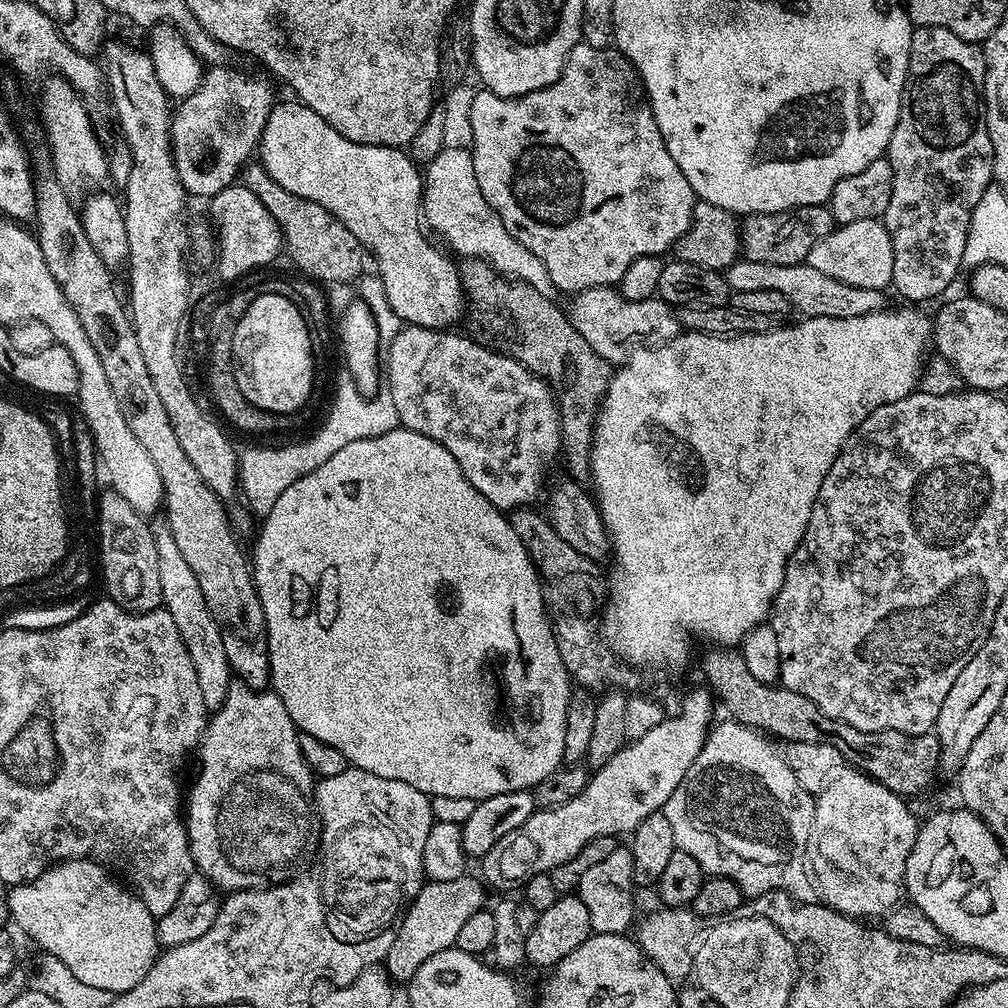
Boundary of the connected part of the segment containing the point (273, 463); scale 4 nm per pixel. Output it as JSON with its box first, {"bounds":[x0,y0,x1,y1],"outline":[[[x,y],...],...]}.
{"bounds":[238,382,401,518],"outline":[[[351,382],[340,384],[336,388],[336,397],[332,400],[332,409],[324,420],[324,425],[309,440],[301,444],[284,444],[281,448],[248,448],[238,456],[238,492],[248,503],[248,508],[257,518],[270,514],[274,502],[282,495],[282,490],[294,486],[298,478],[310,474],[330,454],[338,454],[342,446],[350,446],[350,442],[358,442],[362,438],[374,438],[395,428],[401,427],[398,410],[394,410],[394,402],[386,394],[369,397],[358,392]]]}

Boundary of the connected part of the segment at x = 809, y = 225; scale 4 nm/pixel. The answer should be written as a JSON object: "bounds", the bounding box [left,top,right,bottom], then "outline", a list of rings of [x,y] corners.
{"bounds":[738,204,833,266],"outline":[[[815,204],[809,208],[791,208],[788,212],[743,217],[738,228],[738,239],[743,259],[750,262],[774,262],[778,266],[794,266],[805,263],[810,250],[833,229],[831,210],[825,205]]]}

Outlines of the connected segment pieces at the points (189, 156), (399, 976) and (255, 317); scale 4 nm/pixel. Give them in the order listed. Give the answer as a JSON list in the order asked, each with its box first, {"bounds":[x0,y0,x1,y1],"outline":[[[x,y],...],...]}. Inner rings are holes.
[{"bounds":[171,67,274,198],"outline":[[[209,67],[201,75],[199,88],[183,97],[177,103],[180,105],[177,108],[175,105],[171,113],[172,157],[178,178],[189,197],[211,198],[226,190],[226,186],[237,183],[242,169],[253,159],[262,138],[262,130],[272,113],[274,97],[271,86],[262,77],[247,76],[234,67]]]},{"bounds":[386,874,485,981],"outline":[[[466,874],[462,878],[454,878],[454,882],[428,882],[421,887],[419,894],[408,904],[394,938],[394,946],[390,946],[386,957],[386,971],[393,981],[411,980],[414,974],[418,974],[418,966],[422,966],[426,958],[434,958],[434,954],[455,945],[458,929],[472,915],[485,911],[485,885],[477,880],[472,874]]]},{"bounds":[232,290,314,414],"outline":[[[271,290],[261,291],[254,298],[254,302],[250,302],[246,314],[242,314],[242,318],[234,330],[232,369],[234,370],[234,378],[238,378],[238,390],[242,390],[242,394],[246,394],[250,403],[267,412],[277,414],[296,412],[307,402],[308,395],[313,395],[313,365],[314,357],[310,334],[298,312],[298,307],[294,306],[288,298]]]}]

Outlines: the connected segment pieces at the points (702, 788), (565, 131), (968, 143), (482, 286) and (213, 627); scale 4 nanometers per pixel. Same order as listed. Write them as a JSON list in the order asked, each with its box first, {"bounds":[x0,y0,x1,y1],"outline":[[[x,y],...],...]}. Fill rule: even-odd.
[{"bounds":[662,718,816,902],"outline":[[[724,718],[721,724],[720,721],[713,723],[698,758],[694,758],[690,770],[686,770],[686,778],[682,778],[678,790],[664,803],[662,814],[674,830],[677,849],[698,858],[708,876],[728,876],[748,898],[782,891],[804,902],[814,892],[806,861],[810,856],[808,839],[816,801],[813,793],[799,785],[781,749],[775,746],[767,735],[731,718]]]},{"bounds":[470,42,697,294],"outline":[[[583,42],[576,44],[574,50],[564,63],[562,74],[558,82],[546,86],[542,90],[534,90],[525,96],[511,96],[502,98],[498,94],[487,90],[477,91],[474,106],[470,106],[470,130],[472,142],[471,156],[474,164],[474,175],[478,180],[478,187],[502,220],[503,226],[527,250],[546,266],[546,273],[550,276],[553,289],[567,294],[585,292],[591,288],[606,288],[619,285],[624,279],[630,264],[643,256],[663,257],[664,251],[671,249],[676,241],[682,239],[690,230],[692,215],[697,202],[697,194],[686,182],[686,174],[678,170],[674,158],[670,158],[670,150],[666,150],[666,142],[662,142],[662,134],[658,130],[658,122],[654,122],[652,108],[648,105],[648,93],[645,92],[640,76],[636,73],[632,63],[615,47],[599,48]]]},{"bounds":[882,27,994,302],"outline":[[[917,27],[913,31],[908,80],[904,83],[898,126],[894,126],[886,158],[894,170],[894,194],[890,194],[890,206],[886,206],[882,217],[893,243],[891,287],[908,302],[943,297],[956,271],[964,264],[974,206],[978,206],[978,198],[986,194],[994,180],[994,150],[984,117],[984,53],[973,41],[958,38],[958,34],[950,34],[945,28]]]},{"bounds":[459,259,614,485],"outline":[[[465,259],[459,265],[460,269],[460,285],[464,288],[464,299],[466,301],[466,321],[472,329],[470,335],[473,340],[477,340],[479,344],[486,345],[494,352],[500,352],[504,356],[514,358],[523,368],[528,369],[534,376],[540,376],[555,389],[556,402],[560,410],[560,456],[562,457],[562,464],[568,467],[567,475],[571,479],[576,480],[578,483],[587,485],[592,474],[592,430],[596,427],[596,413],[600,411],[600,403],[604,400],[606,390],[612,381],[612,373],[614,371],[613,365],[609,364],[606,358],[602,358],[602,354],[598,354],[590,347],[590,342],[586,342],[586,338],[582,338],[582,334],[578,334],[578,330],[574,330],[572,321],[568,319],[568,313],[562,307],[559,308],[554,301],[551,300],[551,295],[534,290],[533,286],[528,285],[526,282],[518,279],[513,279],[510,276],[499,275],[497,271],[483,259]]]},{"bounds":[152,523,234,710],"outline":[[[167,523],[155,525],[152,528],[152,537],[158,550],[158,572],[162,577],[162,606],[168,611],[170,618],[174,618],[174,626],[178,626],[182,646],[186,646],[186,654],[190,654],[194,674],[198,674],[202,702],[209,710],[218,709],[222,702],[226,702],[226,694],[234,683],[232,667],[226,658],[226,646],[222,646],[220,627],[218,622],[214,622],[206,606],[206,598],[202,598],[202,590],[198,586],[198,578],[194,578],[194,570],[190,570],[186,558],[178,554],[178,542],[174,542],[174,534]]]}]

